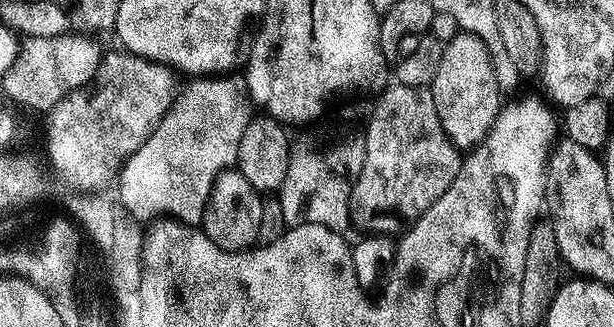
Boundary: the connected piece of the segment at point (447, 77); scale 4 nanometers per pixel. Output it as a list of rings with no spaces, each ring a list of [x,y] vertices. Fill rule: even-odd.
[[[459,32],[450,42],[444,43],[445,51],[439,60],[439,72],[431,87],[435,112],[458,150],[468,152],[478,146],[497,119],[503,105],[503,93],[496,84],[491,56],[483,40],[473,34]]]

